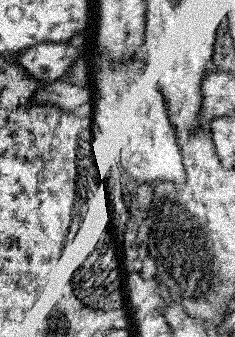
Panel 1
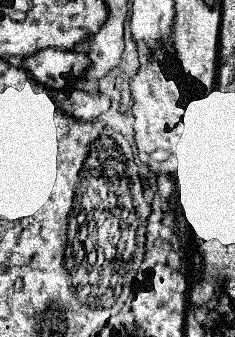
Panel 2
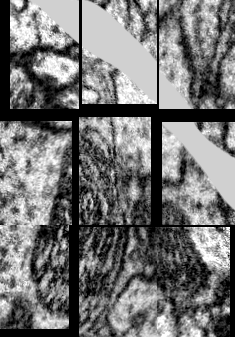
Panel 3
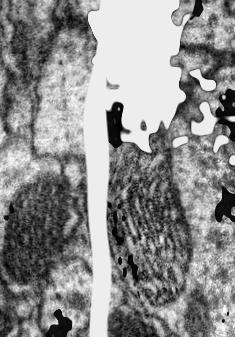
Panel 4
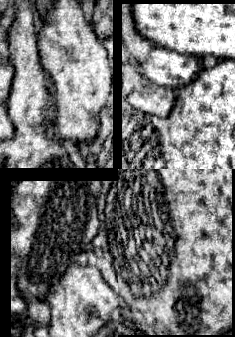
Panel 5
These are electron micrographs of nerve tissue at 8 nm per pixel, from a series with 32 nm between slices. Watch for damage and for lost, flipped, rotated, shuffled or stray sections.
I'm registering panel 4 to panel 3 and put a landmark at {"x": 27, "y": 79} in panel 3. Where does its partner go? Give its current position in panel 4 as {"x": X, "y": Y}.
{"x": 221, "y": 77}

